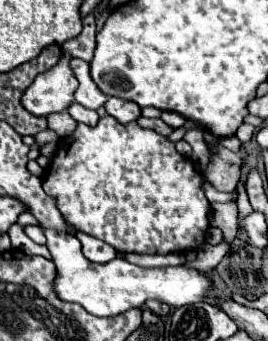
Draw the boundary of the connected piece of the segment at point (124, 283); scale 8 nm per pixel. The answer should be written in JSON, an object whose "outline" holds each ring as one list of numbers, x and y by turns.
{"outline":[[46,229,46,247,50,249,52,261,56,265,54,291,62,301,78,303,92,315,118,315,134,307,142,307,148,299,168,303,170,307,182,307,190,303,204,301,214,287,214,281,196,269,186,265,178,267,156,267,144,269,128,263,124,257,116,257,108,263,88,261,82,253,80,241,72,233,54,233]]}

